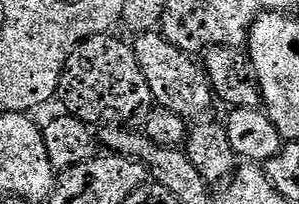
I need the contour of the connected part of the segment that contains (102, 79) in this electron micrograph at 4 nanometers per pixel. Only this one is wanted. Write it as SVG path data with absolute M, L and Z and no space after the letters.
M111 32L94 35L71 51L59 78L59 94L72 115L107 114L112 110L123 118L131 118L134 114L142 115L152 105L149 80L135 58L134 49L113 35Z

